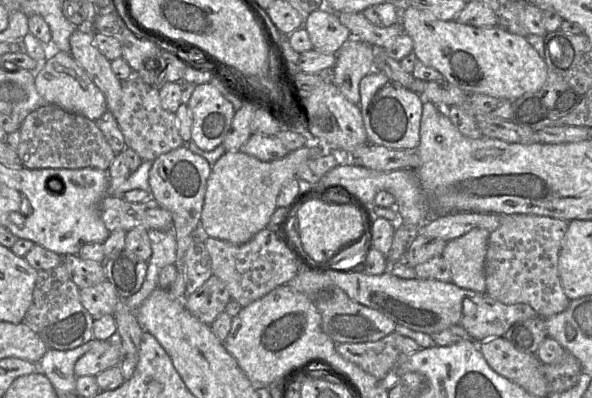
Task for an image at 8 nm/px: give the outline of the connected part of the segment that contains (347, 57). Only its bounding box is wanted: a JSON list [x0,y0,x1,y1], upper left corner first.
[332,37,375,104]

